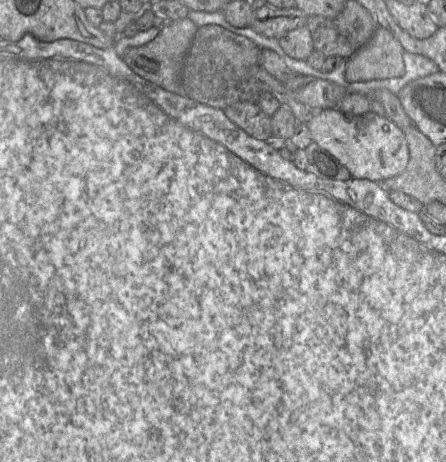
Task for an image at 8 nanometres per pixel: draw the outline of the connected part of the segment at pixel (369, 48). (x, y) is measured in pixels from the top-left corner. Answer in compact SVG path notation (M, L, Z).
M378 26L371 39L347 59L345 78L353 83L401 77L404 52L392 32Z

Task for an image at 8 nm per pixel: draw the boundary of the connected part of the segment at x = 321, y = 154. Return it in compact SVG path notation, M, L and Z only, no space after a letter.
M314 141L305 151L308 156L306 171L326 180L346 181L352 178L349 170L332 153Z

